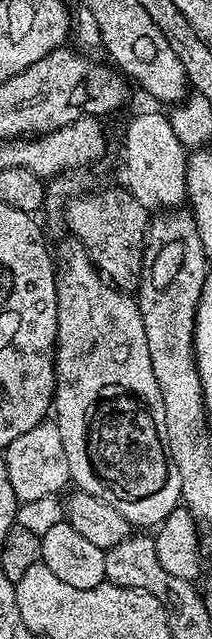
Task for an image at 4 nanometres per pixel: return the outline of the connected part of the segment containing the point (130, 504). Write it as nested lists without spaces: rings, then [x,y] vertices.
[[[66,239],[60,242],[59,252],[57,248],[53,422],[61,430],[71,484],[80,492],[101,498],[101,502],[109,502],[136,529],[151,530],[162,524],[174,508],[180,507],[181,474],[177,474],[167,448],[165,402],[157,378],[153,378],[145,322],[141,322],[138,299],[108,282],[78,240]]]

